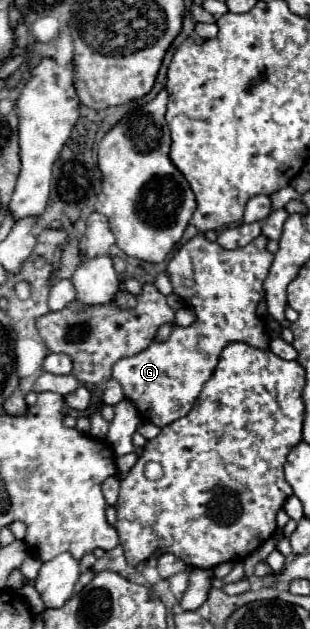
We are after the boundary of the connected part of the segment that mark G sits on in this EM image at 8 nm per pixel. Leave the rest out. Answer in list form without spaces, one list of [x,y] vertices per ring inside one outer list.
[[[202,236],[188,240],[168,262],[166,274],[174,294],[192,308],[196,320],[188,328],[174,326],[164,342],[152,342],[146,350],[122,358],[114,364],[114,378],[122,384],[126,398],[138,408],[140,418],[158,428],[186,416],[204,382],[212,376],[218,356],[232,342],[246,342],[254,348],[268,348],[270,338],[264,322],[256,316],[256,306],[264,298],[262,282],[270,270],[272,254],[266,250],[266,238],[258,236],[238,250],[224,250]]]

